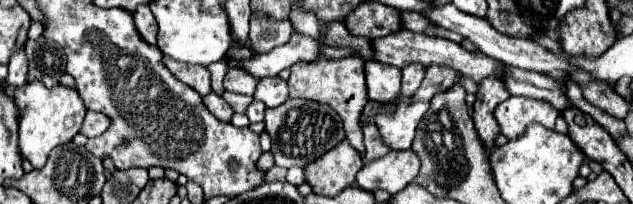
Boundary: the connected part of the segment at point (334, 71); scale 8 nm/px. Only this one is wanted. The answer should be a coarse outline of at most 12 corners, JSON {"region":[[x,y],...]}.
{"region":[[361,57],[295,63],[289,97],[327,103],[347,141],[367,103]]}

